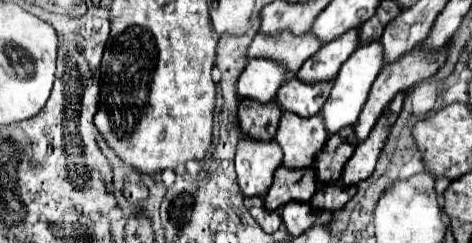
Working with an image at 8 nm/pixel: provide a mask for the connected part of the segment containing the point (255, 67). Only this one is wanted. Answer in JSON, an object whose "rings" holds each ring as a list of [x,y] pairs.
{"rings":[[[249,60],[239,78],[237,96],[257,102],[275,100],[275,92],[287,80],[287,68],[279,68],[275,60]]]}

